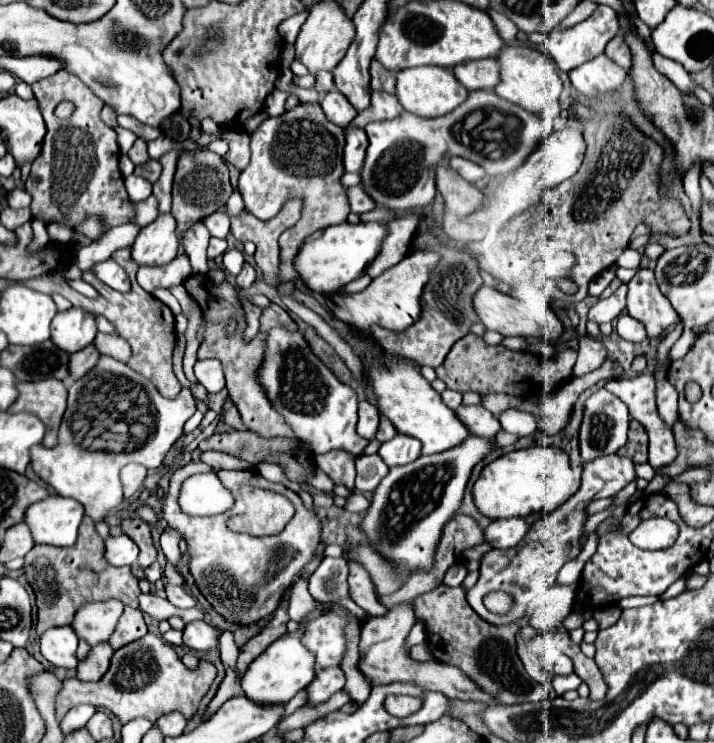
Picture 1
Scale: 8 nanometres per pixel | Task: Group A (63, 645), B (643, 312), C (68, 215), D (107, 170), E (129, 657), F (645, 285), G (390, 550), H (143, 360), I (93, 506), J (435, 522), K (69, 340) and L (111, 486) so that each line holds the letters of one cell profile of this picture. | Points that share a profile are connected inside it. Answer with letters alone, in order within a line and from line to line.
A
B F
C D
E
G J
H
I L
K

